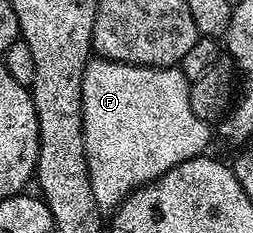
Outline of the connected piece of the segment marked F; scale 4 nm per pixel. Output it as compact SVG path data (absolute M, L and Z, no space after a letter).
M104 59L90 60L83 75L83 91L81 102L83 103L83 143L85 144L85 158L87 159L87 171L91 179L91 192L95 194L95 203L100 207L102 214L112 214L121 206L128 197L137 189L143 188L147 183L159 179L171 167L179 167L179 163L187 163L187 159L195 159L206 152L209 145L210 122L199 119L194 111L191 111L191 99L189 98L190 82L180 71L180 68L152 69L146 65L124 65L118 61L106 61Z

